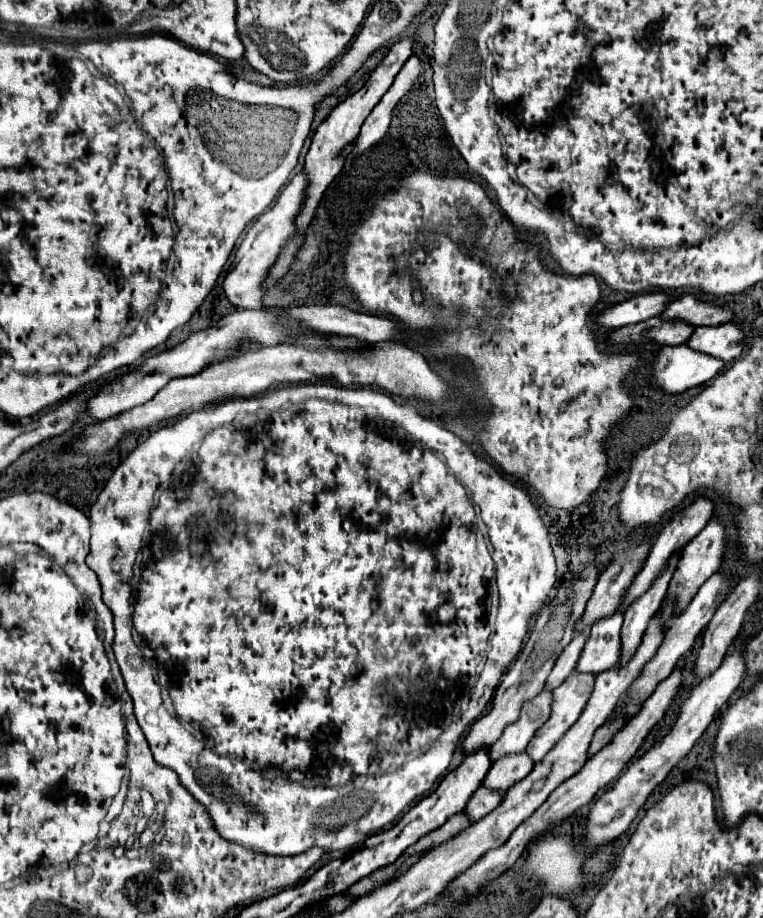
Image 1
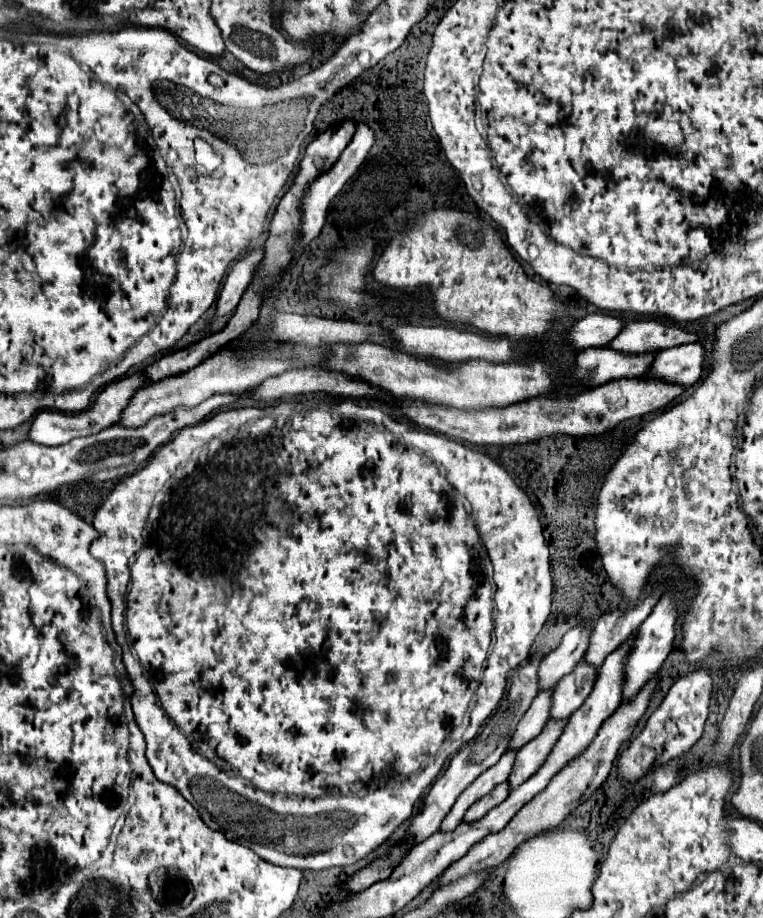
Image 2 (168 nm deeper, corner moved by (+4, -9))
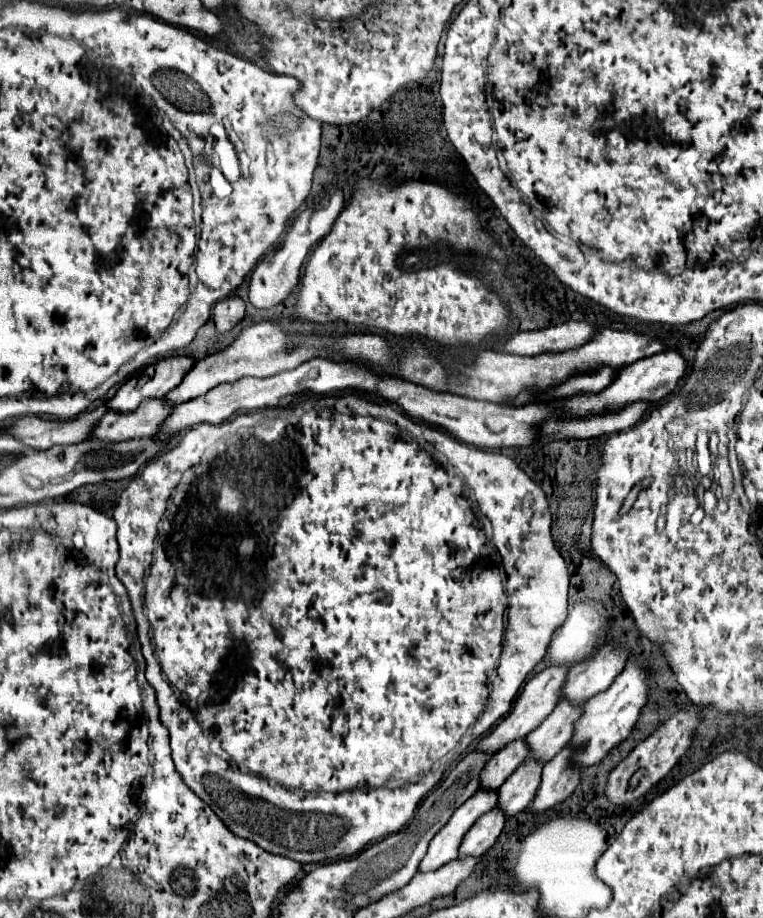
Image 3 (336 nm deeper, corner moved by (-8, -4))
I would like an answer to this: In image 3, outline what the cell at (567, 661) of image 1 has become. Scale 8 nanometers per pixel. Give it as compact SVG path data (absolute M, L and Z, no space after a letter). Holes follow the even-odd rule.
M522 737L522 739L508 743L504 749L500 749L500 753L496 753L494 759L490 759L490 763L484 767L484 771L480 775L482 787L498 789L512 775L512 771L518 767L518 763L522 763L526 757L530 757L528 747L530 745Z

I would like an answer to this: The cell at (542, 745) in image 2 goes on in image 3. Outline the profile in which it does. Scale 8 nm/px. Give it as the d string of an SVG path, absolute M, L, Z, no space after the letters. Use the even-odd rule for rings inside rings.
M528 757L518 769L508 777L508 781L498 791L498 803L504 807L506 817L512 817L528 807L534 799L542 775L542 763Z

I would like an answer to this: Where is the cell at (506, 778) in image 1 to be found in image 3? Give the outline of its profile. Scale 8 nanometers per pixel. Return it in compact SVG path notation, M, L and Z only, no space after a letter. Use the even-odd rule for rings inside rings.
M496 805L492 811L484 813L480 819L476 819L476 823L470 827L470 831L464 835L464 841L460 845L460 857L466 857L466 855L482 855L486 853L498 839L498 835L502 833L504 829L504 819L506 819L506 813L500 811L502 807Z

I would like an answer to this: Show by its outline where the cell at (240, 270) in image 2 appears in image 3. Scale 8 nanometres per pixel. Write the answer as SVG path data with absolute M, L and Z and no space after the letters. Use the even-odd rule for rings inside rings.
M232 295L220 303L216 303L214 311L212 311L212 317L214 317L214 323L216 323L216 329L220 333L226 333L230 331L242 317L244 317L244 311L246 311L246 303L242 301L242 297L238 295Z

